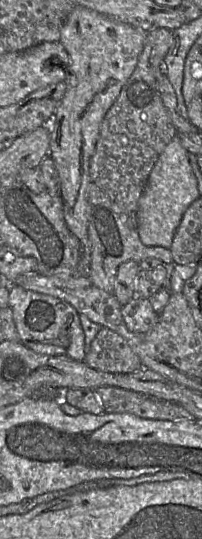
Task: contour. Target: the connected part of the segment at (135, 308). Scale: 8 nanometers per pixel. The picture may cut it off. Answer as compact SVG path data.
M137 296L124 305L121 312L126 327L132 333L147 333L158 323L160 317L153 310L149 299Z

